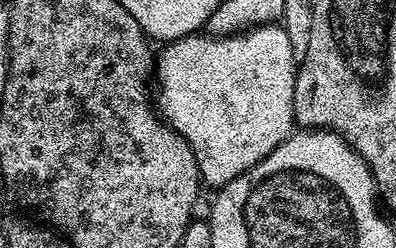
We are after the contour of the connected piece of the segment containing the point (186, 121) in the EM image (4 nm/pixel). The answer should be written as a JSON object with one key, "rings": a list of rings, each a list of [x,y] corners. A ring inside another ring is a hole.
{"rings":[[[269,23],[266,25],[257,25],[255,27],[245,28],[243,31],[237,31],[226,37],[214,37],[211,35],[193,35],[191,37],[183,37],[177,41],[165,44],[164,49],[159,50],[158,56],[155,58],[154,65],[154,81],[160,84],[160,97],[158,93],[158,112],[165,121],[171,125],[174,131],[178,131],[186,139],[186,143],[190,143],[190,147],[196,156],[196,162],[200,168],[200,176],[203,184],[216,185],[215,187],[223,187],[238,175],[242,175],[250,167],[254,167],[262,159],[266,159],[266,155],[270,155],[270,151],[274,151],[274,147],[278,147],[288,138],[294,129],[294,83],[296,82],[296,74],[298,72],[298,58],[296,53],[290,47],[290,35],[286,35],[283,24]]]}

